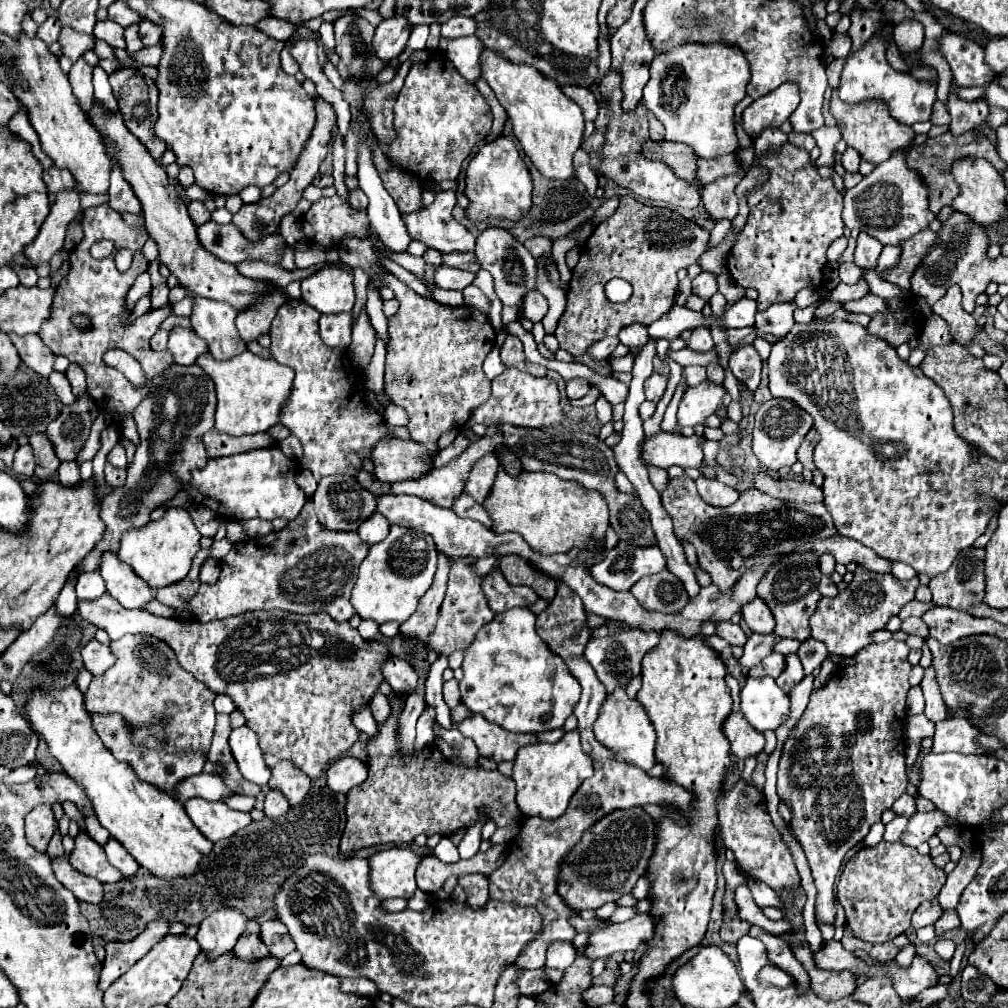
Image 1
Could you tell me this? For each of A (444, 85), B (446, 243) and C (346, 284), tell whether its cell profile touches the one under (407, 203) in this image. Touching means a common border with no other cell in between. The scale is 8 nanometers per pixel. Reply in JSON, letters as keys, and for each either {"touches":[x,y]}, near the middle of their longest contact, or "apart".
{"A":{"touches":[408,172]},"B":{"touches":[412,211]},"C":"apart"}

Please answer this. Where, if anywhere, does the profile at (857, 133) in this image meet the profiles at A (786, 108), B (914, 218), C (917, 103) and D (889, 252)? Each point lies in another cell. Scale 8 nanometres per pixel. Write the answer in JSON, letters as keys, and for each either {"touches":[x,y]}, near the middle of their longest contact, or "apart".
{"A":"apart","B":{"touches":[891,156]},"C":{"touches":[877,101]},"D":"apart"}

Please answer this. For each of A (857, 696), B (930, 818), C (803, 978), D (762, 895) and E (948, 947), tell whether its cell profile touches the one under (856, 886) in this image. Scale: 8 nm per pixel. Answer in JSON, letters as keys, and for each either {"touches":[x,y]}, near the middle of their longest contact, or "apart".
{"A":{"touches":[835,884]},"B":{"touches":[907,845]},"C":"apart","D":"apart","E":"apart"}

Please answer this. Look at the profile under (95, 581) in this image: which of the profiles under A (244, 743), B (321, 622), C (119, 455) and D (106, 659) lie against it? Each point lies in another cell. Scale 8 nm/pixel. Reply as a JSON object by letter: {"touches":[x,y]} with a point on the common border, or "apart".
{"A":"apart","B":{"touches":[92,599]},"C":"apart","D":"apart"}

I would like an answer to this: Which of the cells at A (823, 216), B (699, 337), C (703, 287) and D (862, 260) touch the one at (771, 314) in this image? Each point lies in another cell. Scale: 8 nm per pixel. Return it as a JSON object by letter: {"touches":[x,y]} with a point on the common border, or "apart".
{"A":{"touches":[775,303]},"B":"apart","C":"apart","D":"apart"}

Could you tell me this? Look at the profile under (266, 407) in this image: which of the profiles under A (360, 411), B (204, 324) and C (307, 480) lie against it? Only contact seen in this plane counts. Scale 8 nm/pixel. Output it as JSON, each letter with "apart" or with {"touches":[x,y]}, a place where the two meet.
{"A":{"touches":[291,386]},"B":{"touches":[226,359]},"C":"apart"}

